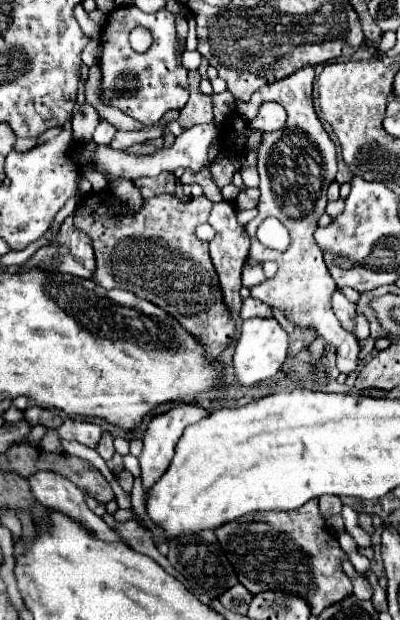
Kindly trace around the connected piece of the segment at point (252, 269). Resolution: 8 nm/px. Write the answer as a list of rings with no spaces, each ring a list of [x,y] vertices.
[[[247,263],[247,265],[243,267],[241,279],[243,279],[243,285],[245,285],[245,287],[253,287],[253,285],[265,281],[263,265],[261,265],[261,263]]]

